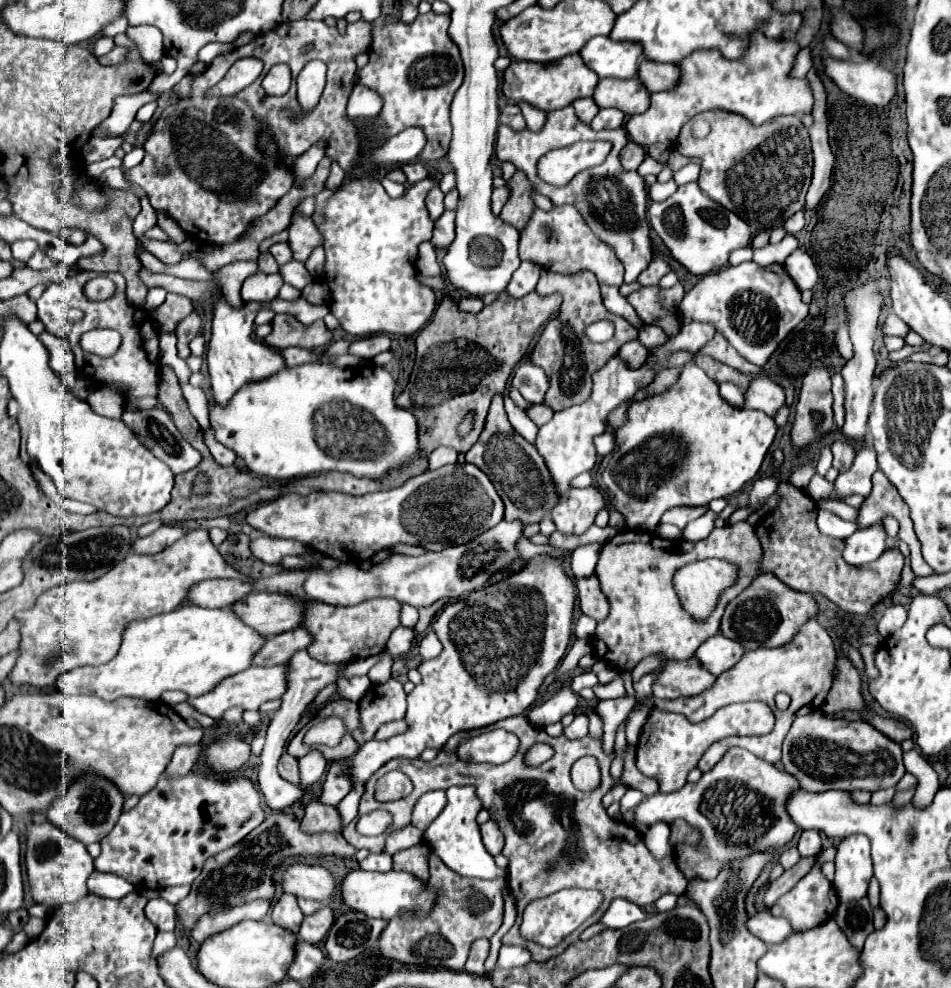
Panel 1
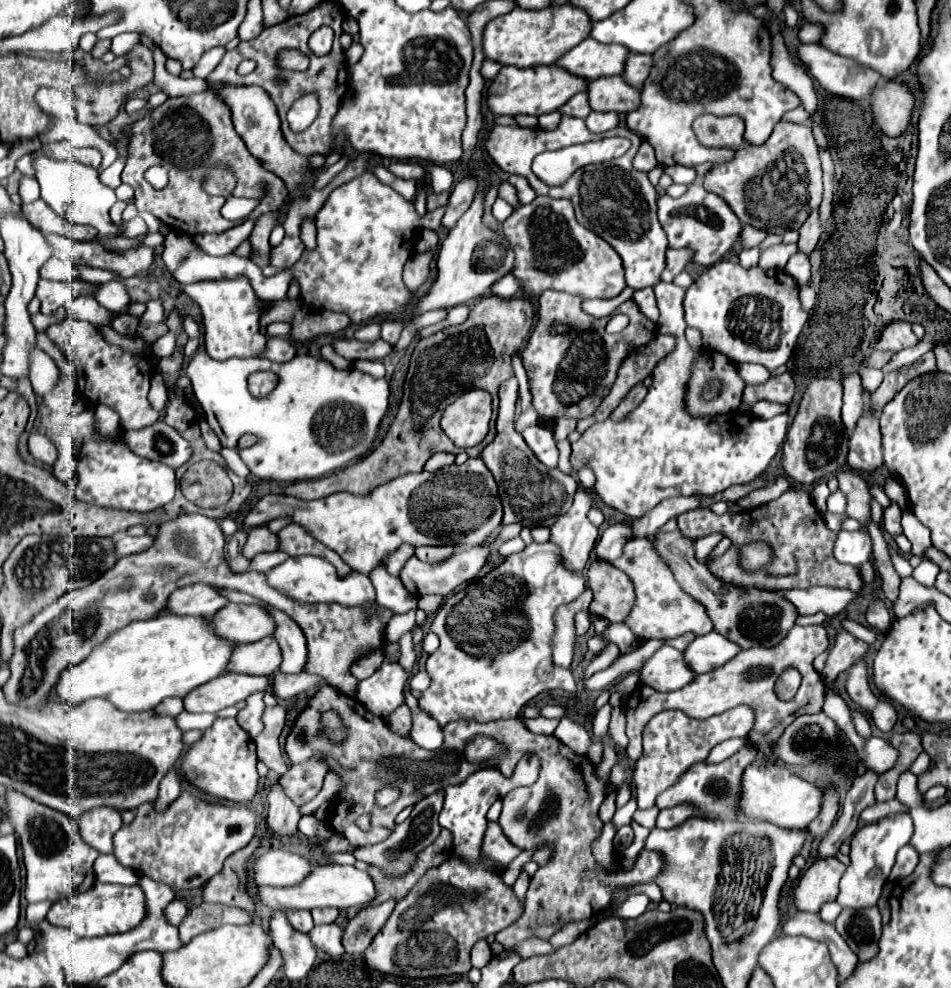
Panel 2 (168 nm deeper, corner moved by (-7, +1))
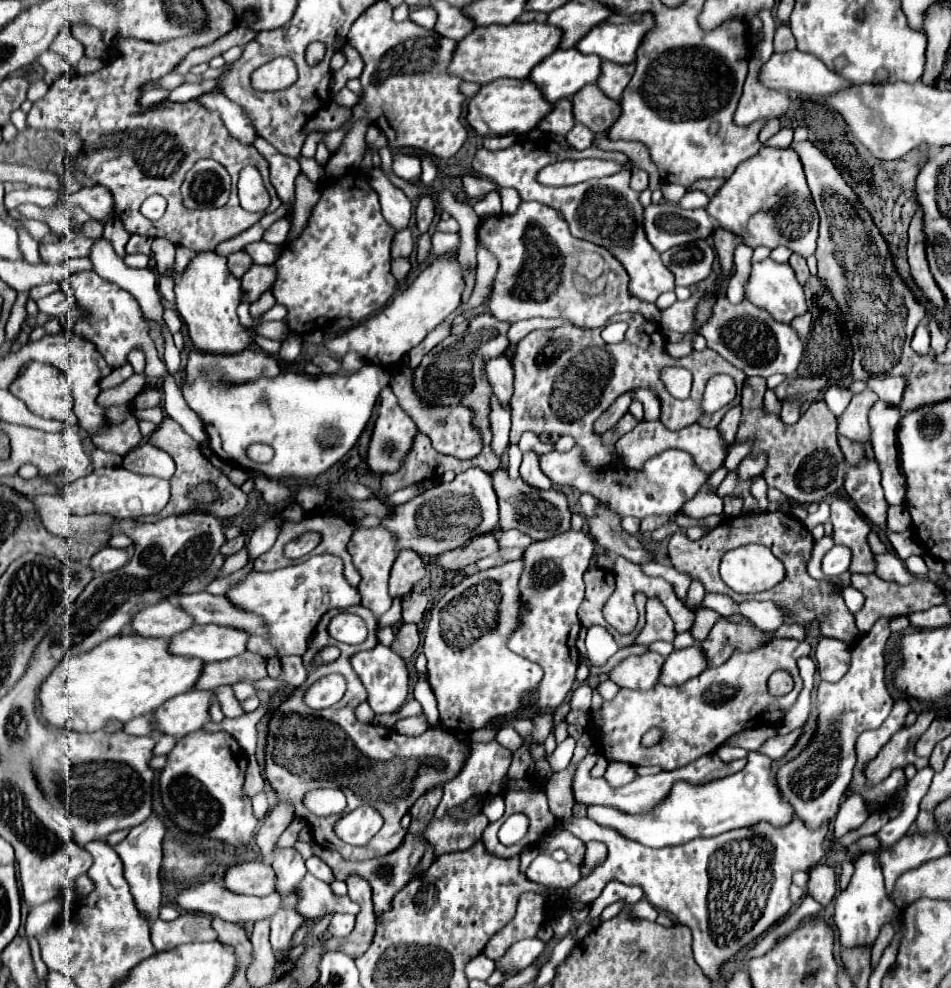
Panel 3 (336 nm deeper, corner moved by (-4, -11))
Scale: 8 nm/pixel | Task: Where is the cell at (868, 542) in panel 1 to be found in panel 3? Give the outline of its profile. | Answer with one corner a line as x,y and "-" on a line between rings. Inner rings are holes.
834,546
830,552
826,552
826,556
822,560
824,576
838,576
838,574
846,572
850,566
850,558
852,558
852,552
848,548

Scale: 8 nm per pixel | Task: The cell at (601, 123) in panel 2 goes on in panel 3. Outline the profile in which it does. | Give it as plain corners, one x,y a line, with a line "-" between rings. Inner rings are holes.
576,122
574,128
568,132
566,140
568,140
568,144
570,144
572,148
584,150
584,148
590,148
590,144
592,144
592,140
594,140
594,134
592,134
588,128
584,128
584,124

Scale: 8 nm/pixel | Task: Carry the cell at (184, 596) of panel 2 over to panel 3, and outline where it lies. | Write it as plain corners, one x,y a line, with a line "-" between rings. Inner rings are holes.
164,600
152,608
144,608
132,616
132,632
146,638
172,638
192,626
192,618
176,600

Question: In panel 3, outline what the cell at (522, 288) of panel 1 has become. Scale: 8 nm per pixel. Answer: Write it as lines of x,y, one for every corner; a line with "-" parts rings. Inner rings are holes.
480,248
478,250
478,270
476,270
476,288
468,300
470,308
484,306
482,302
486,300
488,290
492,290
494,274
496,274
496,258
492,258
486,248

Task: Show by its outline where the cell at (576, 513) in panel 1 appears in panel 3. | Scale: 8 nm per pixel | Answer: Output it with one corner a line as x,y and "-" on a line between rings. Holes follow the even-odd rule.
574,530
542,542
532,542
524,550
524,572
520,574
520,602
522,610
526,612
520,612
520,622
508,638
508,648
540,664
540,668
544,670
544,676
536,686
536,692
532,692
532,700
528,700
526,708
536,706
554,710
566,700
568,692
572,690
580,656
576,648
576,638
580,632
580,620
576,616
576,610
584,600
582,574
588,570
592,554
594,540
590,538
590,534

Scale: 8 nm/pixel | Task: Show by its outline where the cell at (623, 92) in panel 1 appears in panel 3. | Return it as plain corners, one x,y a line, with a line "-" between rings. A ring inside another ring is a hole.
588,84
572,96
574,120
588,126
594,134
606,132
620,116
620,104
610,100
596,84

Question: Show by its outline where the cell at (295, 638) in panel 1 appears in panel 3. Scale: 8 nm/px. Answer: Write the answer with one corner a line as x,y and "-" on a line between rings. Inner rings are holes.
244,652
232,660
204,664
200,680
196,680
196,690
214,690
224,684
254,682
266,676
266,660
260,654

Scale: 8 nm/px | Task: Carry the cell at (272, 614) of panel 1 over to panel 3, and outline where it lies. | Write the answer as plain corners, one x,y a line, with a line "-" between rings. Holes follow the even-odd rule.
194,624
192,628
168,640
168,652
176,656
198,658
202,662
216,662
244,654
246,640
248,640
246,632
238,628

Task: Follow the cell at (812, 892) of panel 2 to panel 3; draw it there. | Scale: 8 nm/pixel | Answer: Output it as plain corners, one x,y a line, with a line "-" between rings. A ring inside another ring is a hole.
818,864
810,870
810,880
808,880
808,892
810,896
822,904
828,906
836,894
836,872
828,864

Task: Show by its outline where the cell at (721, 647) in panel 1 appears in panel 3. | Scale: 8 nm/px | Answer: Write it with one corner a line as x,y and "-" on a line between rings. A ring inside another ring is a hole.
690,646
690,648
676,650
664,662
664,668
660,674
660,684
664,684
664,686
684,684
686,680
698,676
706,668
708,668
708,664
706,664
704,652
700,648

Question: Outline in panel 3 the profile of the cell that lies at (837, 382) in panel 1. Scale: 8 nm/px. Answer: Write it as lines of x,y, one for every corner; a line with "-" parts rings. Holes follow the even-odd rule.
870,390
858,392
852,396
848,408
844,410
840,422
838,422
838,434
858,442
858,444
870,444
870,428
868,428
868,412
872,404
876,404
878,396

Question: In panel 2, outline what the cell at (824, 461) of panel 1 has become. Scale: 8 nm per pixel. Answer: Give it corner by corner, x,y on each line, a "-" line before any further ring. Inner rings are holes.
826,481
816,484
811,491
811,499
819,512
824,515
827,511
827,498
830,494
830,490

